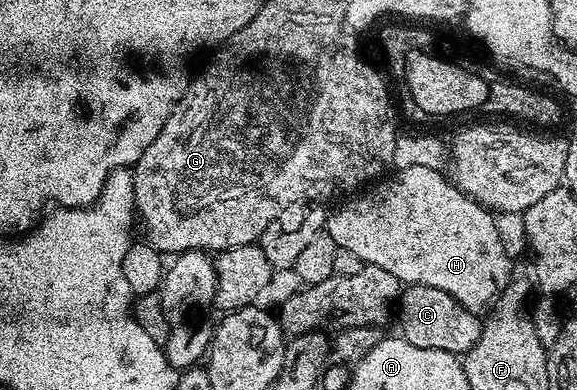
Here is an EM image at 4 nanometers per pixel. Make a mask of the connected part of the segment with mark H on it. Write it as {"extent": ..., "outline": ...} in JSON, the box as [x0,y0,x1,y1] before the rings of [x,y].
{"extent":[325,165,511,312],"outline":[[[411,165],[392,173],[341,201],[346,203],[341,203],[334,211],[328,212],[325,231],[331,241],[335,241],[338,249],[355,253],[355,257],[365,260],[368,266],[387,269],[387,273],[391,273],[402,285],[418,283],[443,289],[469,311],[484,312],[501,294],[503,285],[511,279],[509,255],[505,252],[501,231],[493,220],[496,218],[480,203],[453,186],[450,176],[436,167]]]}

